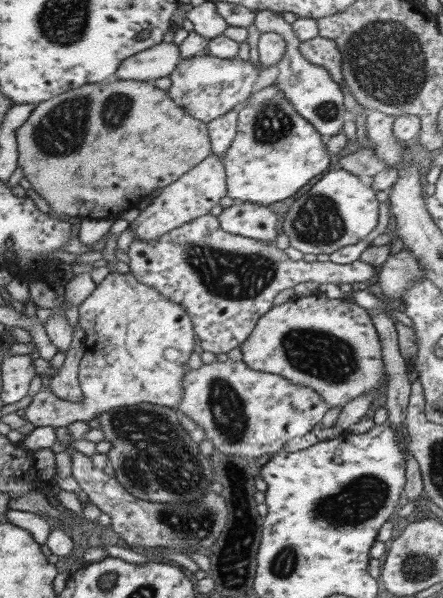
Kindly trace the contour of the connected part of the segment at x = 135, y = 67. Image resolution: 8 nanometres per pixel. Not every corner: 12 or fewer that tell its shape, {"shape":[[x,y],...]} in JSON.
{"shape":[[162,42],[123,61],[120,80],[169,76],[182,59],[179,45]]}

